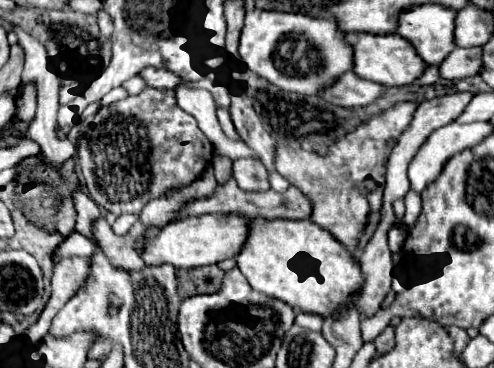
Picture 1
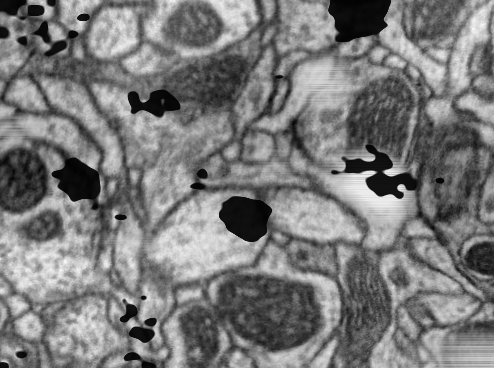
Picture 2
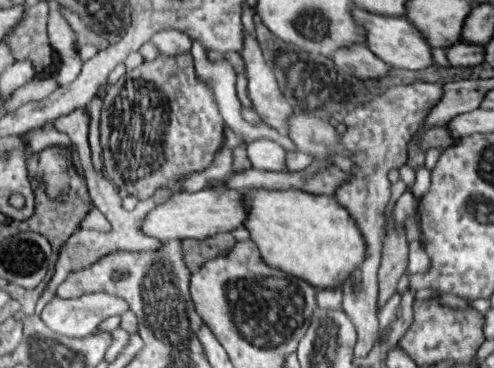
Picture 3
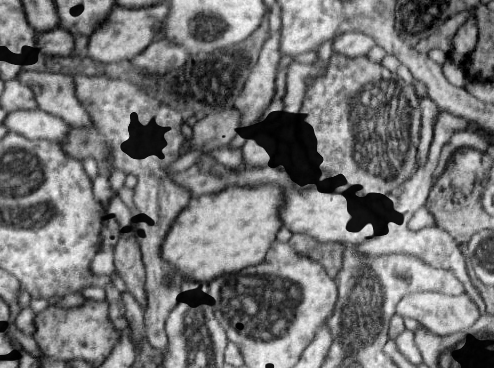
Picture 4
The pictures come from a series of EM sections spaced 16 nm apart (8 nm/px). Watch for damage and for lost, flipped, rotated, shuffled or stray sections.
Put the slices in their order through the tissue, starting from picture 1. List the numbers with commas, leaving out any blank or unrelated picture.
1, 2, 3, 4

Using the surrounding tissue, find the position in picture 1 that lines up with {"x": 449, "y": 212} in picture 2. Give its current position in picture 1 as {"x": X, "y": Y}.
{"x": 43, "y": 227}

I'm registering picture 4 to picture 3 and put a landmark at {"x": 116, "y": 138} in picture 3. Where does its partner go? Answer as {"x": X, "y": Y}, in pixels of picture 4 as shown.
{"x": 402, "y": 136}

